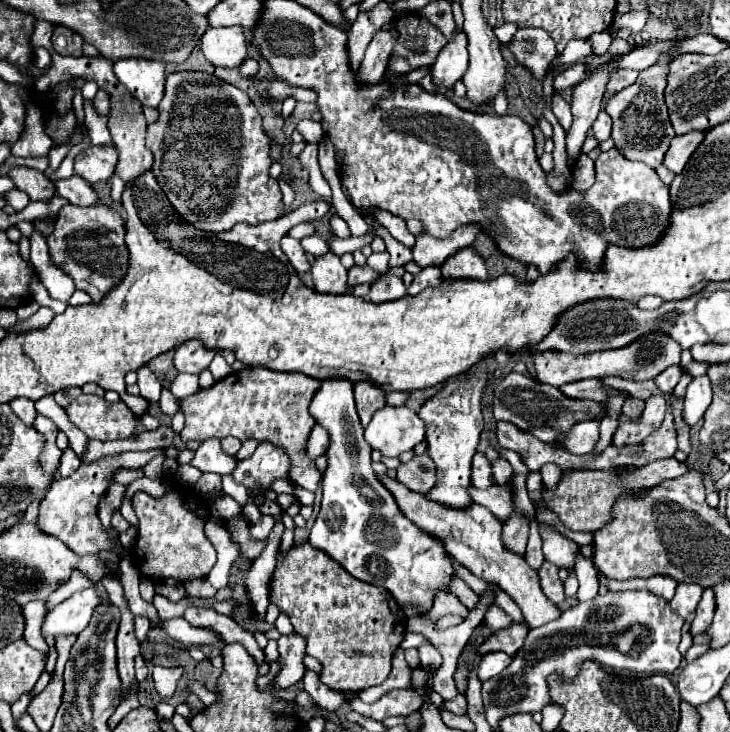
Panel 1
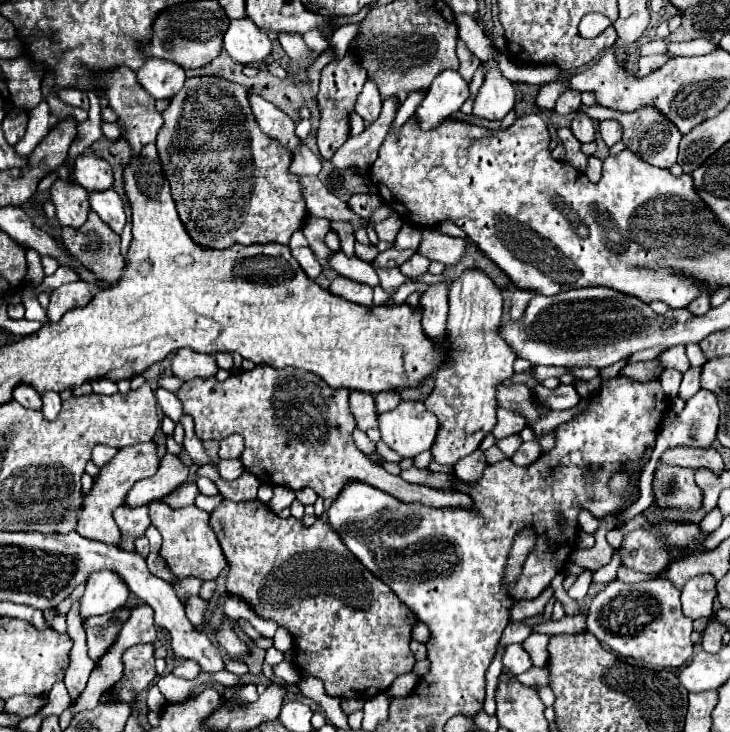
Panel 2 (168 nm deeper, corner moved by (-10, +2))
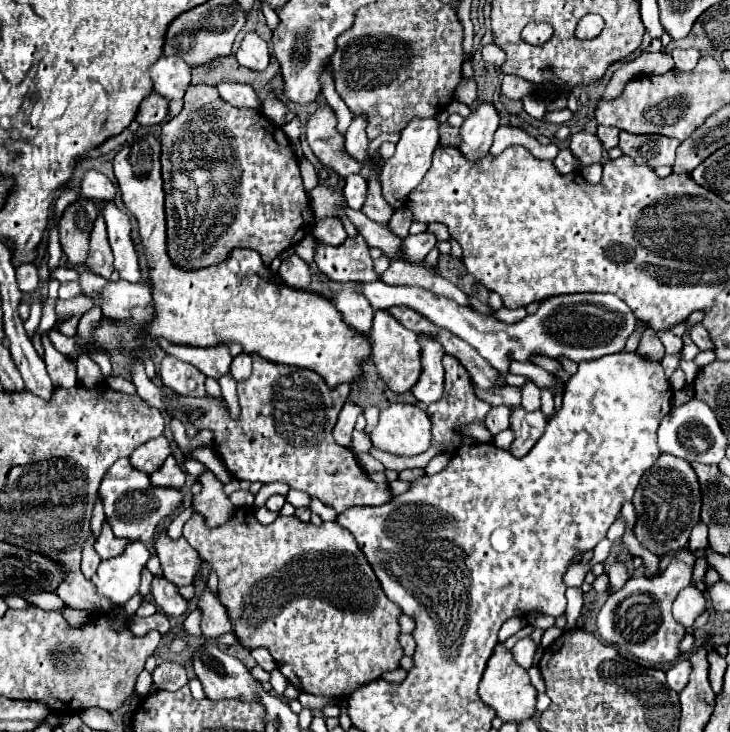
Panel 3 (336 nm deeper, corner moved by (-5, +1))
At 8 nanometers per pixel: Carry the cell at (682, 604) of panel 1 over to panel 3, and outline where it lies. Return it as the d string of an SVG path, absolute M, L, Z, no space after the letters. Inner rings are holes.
M687 585L683 591L679 591L677 599L673 601L673 617L685 627L691 627L705 609L707 599L703 591L699 591L695 585Z

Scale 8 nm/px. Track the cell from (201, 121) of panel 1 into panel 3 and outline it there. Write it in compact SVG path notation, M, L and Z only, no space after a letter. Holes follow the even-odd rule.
M191 85L183 97L183 111L161 129L161 165L167 213L167 249L183 269L217 265L233 247L259 251L265 265L285 249L313 233L315 215L299 173L299 159L281 127L261 113L235 109L221 99L213 85Z

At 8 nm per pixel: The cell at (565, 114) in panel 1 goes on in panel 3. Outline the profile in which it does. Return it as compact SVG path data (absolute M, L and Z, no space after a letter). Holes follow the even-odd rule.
M577 131L577 133L573 133L571 139L569 139L569 149L571 149L573 155L579 159L581 165L601 163L603 147L601 147L599 139L597 139L593 133L587 133L587 131Z

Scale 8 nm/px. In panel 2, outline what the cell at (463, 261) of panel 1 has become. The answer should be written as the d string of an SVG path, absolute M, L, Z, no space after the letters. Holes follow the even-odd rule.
M466 270L450 286L448 314L448 356L436 372L436 386L426 398L426 408L436 414L440 428L432 446L432 458L438 464L454 466L466 454L472 454L482 438L496 426L496 384L514 374L514 352L496 332L502 320L502 292L478 270Z

